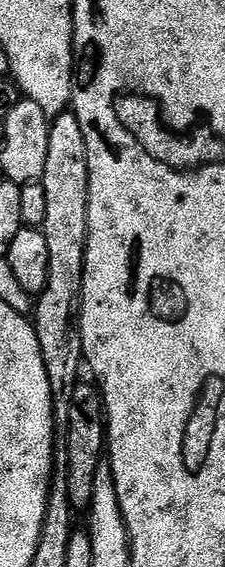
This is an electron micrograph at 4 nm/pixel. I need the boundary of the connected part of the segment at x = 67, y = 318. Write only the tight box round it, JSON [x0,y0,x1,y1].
[32,110,90,430]

